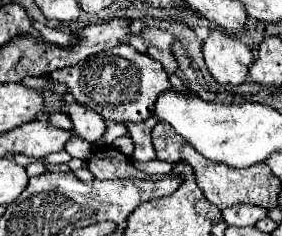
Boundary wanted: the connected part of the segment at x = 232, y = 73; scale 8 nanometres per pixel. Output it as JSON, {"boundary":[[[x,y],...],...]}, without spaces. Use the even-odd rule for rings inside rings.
{"boundary":[[[217,29],[209,31],[209,39],[203,45],[203,55],[211,77],[221,85],[245,83],[249,65],[255,61],[253,51],[245,43]]]}

